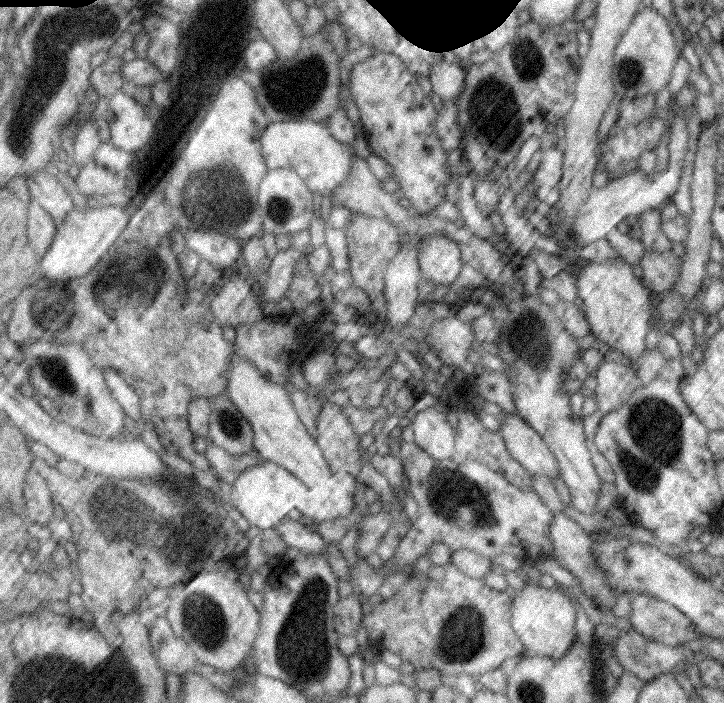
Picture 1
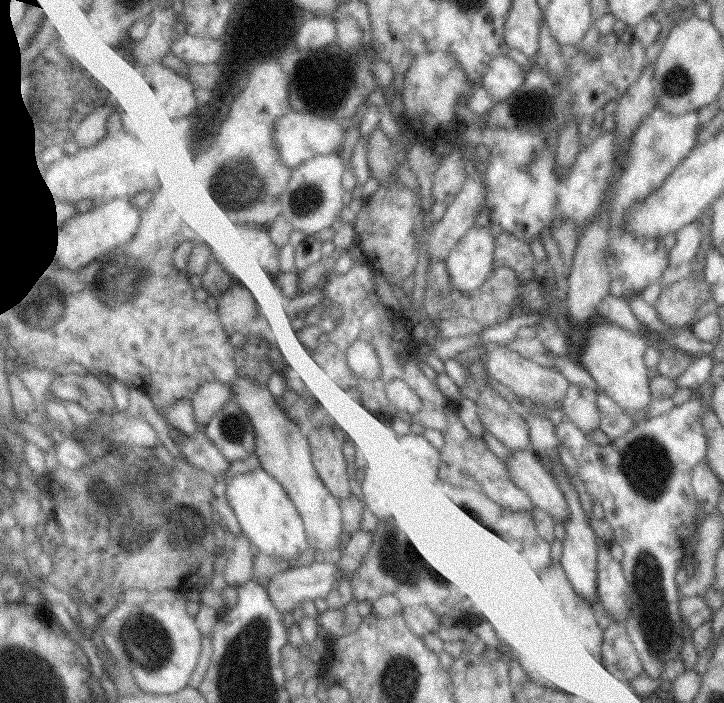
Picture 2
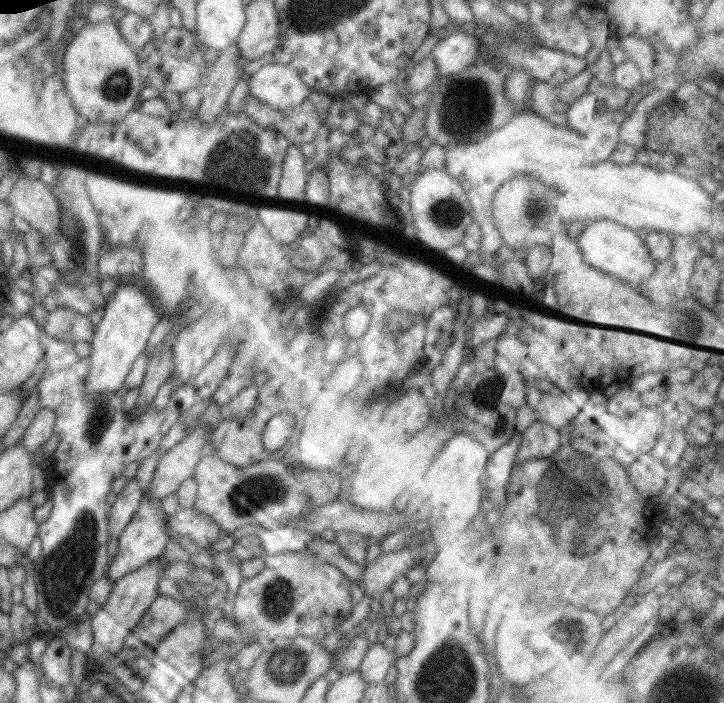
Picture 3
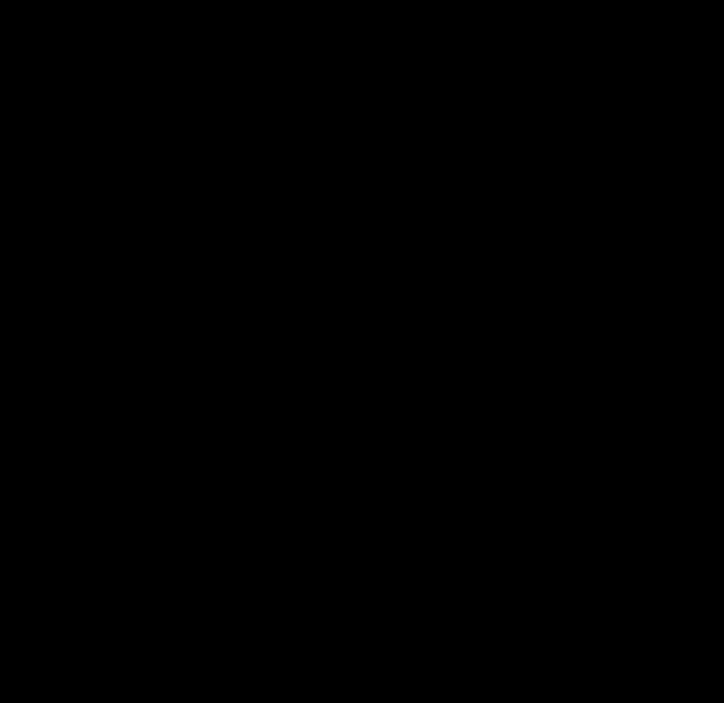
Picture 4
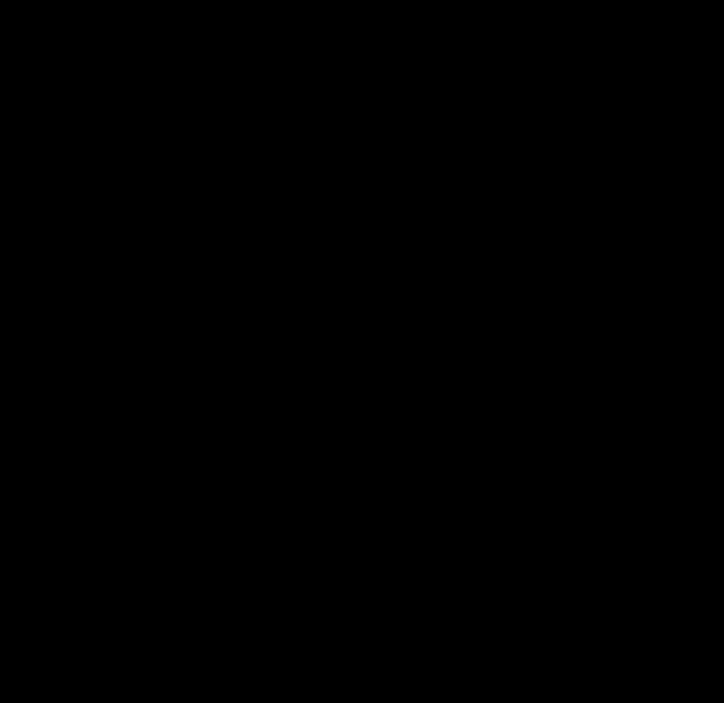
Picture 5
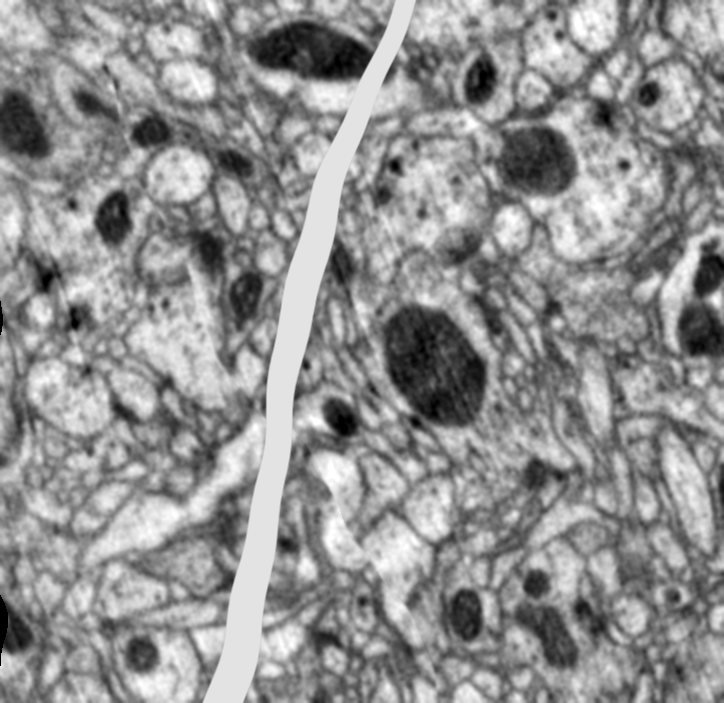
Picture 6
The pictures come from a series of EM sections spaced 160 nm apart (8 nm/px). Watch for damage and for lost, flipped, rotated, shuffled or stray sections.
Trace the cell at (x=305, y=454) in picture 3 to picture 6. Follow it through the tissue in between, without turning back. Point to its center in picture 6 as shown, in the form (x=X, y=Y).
(x=430, y=507)

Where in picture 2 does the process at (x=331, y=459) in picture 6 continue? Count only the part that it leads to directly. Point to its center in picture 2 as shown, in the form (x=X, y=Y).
(x=269, y=517)

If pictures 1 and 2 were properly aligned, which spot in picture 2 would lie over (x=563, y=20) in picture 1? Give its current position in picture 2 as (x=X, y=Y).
(x=625, y=18)

